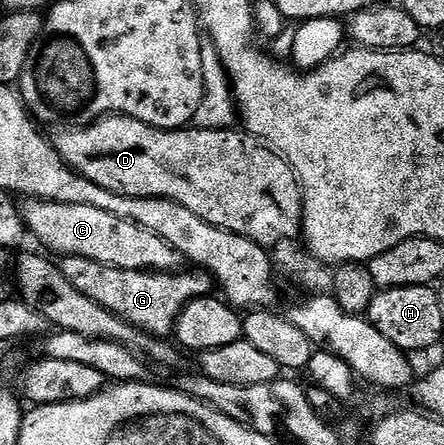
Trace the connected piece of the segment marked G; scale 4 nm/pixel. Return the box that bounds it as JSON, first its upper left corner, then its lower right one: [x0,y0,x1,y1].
[59,256,214,337]

